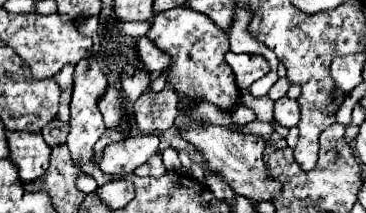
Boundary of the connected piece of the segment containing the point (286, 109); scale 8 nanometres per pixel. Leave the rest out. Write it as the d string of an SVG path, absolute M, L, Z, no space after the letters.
M282 97L274 103L274 119L282 125L282 127L296 127L300 121L300 107L298 101Z

